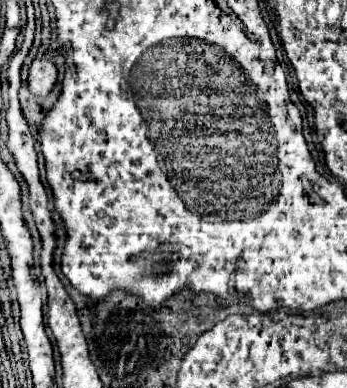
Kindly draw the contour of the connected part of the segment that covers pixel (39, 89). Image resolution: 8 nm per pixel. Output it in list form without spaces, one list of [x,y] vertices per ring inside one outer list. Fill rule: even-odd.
[[[34,59],[28,71],[28,89],[32,95],[48,95],[56,83],[58,71],[50,61]]]

